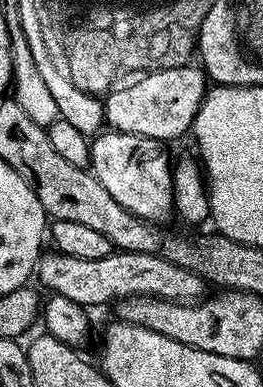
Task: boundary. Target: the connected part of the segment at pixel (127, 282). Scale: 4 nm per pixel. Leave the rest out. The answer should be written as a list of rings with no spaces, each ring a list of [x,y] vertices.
[[[54,249],[44,250],[37,264],[37,279],[48,287],[48,292],[69,297],[69,301],[84,309],[136,297],[167,299],[171,303],[190,303],[204,298],[205,295],[204,281],[197,273],[181,265],[173,265],[160,255],[118,249],[112,250],[111,254],[105,257],[97,257],[97,261],[88,261],[86,257],[69,257]]]

